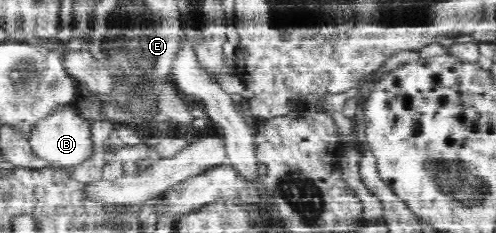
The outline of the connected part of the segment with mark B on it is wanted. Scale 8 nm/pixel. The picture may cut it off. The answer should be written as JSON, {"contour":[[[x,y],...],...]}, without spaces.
{"contour":[[[72,105],[62,107],[59,111],[40,119],[29,142],[32,151],[39,159],[49,163],[53,168],[62,169],[69,176],[75,174],[77,167],[83,166],[97,153],[91,121],[83,119]]]}

